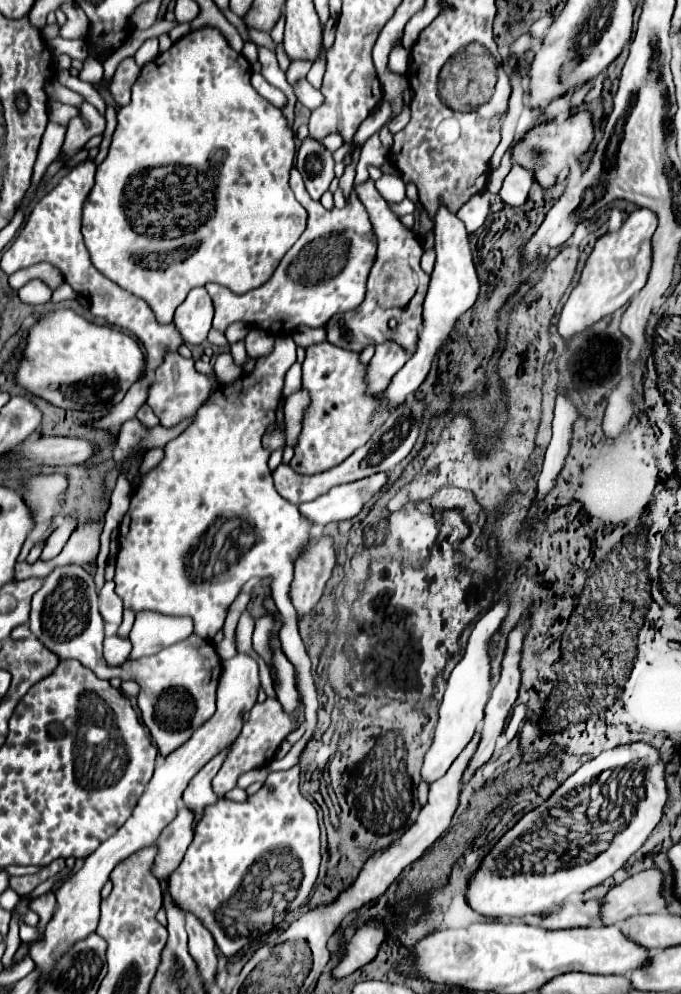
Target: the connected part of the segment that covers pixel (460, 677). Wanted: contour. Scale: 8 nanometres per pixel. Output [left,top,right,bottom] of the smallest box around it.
[421,597,509,783]

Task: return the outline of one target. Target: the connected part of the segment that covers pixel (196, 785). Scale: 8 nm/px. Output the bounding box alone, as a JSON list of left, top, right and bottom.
[183,749,229,827]

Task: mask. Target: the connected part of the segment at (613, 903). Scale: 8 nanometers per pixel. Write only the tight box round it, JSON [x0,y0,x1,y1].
[599,871,665,925]

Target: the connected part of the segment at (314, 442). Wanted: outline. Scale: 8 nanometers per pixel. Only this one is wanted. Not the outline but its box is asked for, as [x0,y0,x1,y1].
[289,341,387,475]

